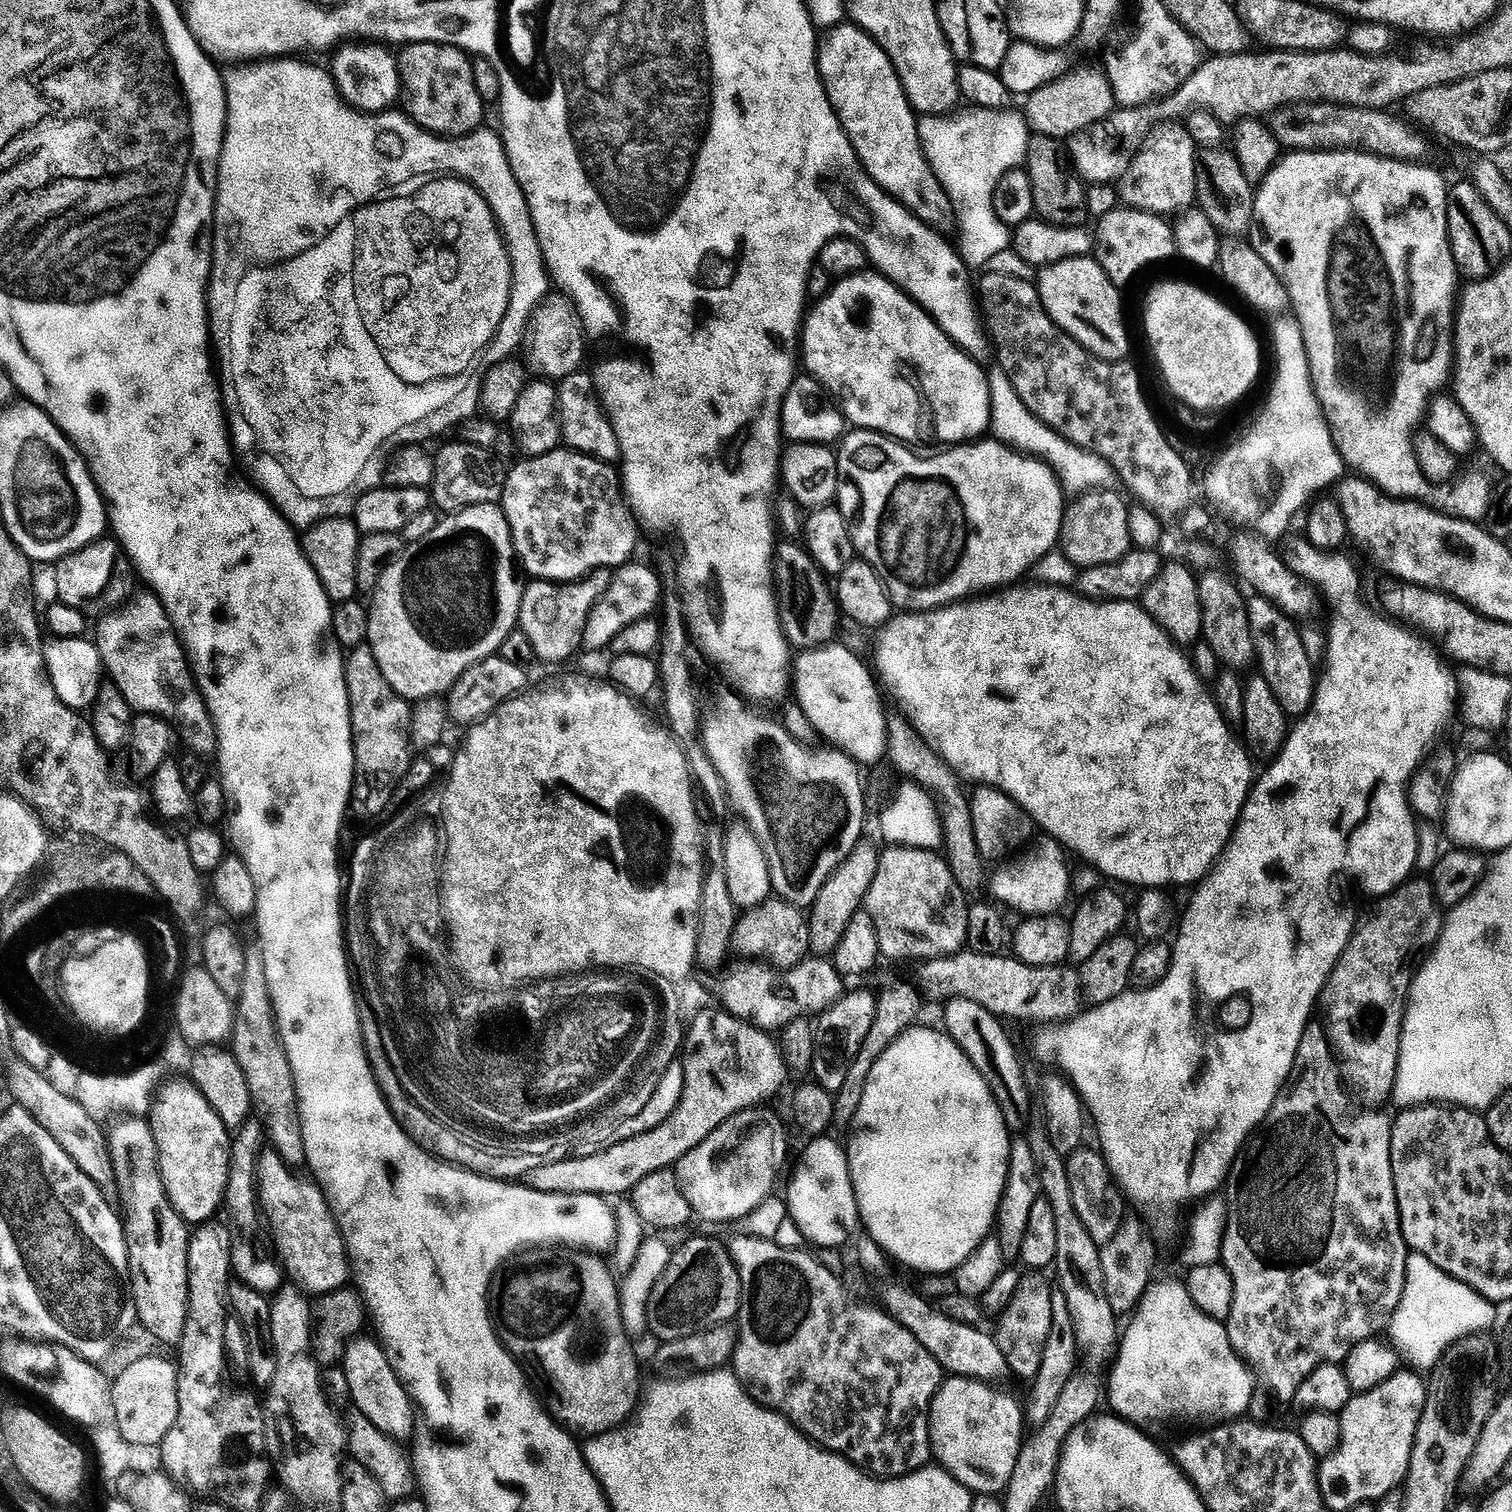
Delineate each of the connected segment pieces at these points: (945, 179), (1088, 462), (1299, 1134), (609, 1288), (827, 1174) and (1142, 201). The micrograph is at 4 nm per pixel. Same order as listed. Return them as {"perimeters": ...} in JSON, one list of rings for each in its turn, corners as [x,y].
{"perimeters":[[[[976,108],[964,112],[961,116],[926,116],[919,121],[920,141],[924,147],[926,158],[946,194],[950,198],[952,208],[956,212],[955,227],[960,227],[960,244],[958,251],[969,269],[987,269],[991,260],[996,260],[1010,248],[1010,228],[1003,224],[994,210],[994,190],[998,190],[998,182],[1008,172],[1017,171],[1028,159],[1028,137],[1030,129],[1027,119],[1019,111],[997,110],[995,108]]],[[[999,370],[993,372],[994,374],[991,373],[988,382],[988,389],[992,392],[990,428],[995,439],[1015,448],[1021,454],[1043,460],[1056,473],[1056,478],[1060,481],[1060,486],[1065,493],[1071,494],[1073,497],[1079,498],[1085,492],[1093,490],[1112,490],[1117,487],[1118,473],[1114,471],[1111,464],[1107,464],[1098,454],[1082,450],[1077,444],[1071,444],[1068,440],[1062,439],[1053,428],[1047,428],[1024,405],[1022,398],[1018,398],[1018,394],[1006,373]]],[[[1309,1023],[1304,1029],[1302,1042],[1296,1051],[1296,1065],[1292,1067],[1290,1087],[1276,1101],[1270,1114],[1264,1119],[1263,1127],[1268,1128],[1268,1133],[1265,1134],[1264,1140],[1247,1145],[1246,1156],[1248,1152],[1249,1164],[1244,1168],[1244,1177],[1236,1175],[1231,1177],[1232,1209],[1226,1212],[1226,1227],[1222,1232],[1222,1252],[1224,1248],[1222,1263],[1234,1282],[1234,1310],[1226,1321],[1232,1349],[1252,1369],[1252,1375],[1259,1383],[1261,1380],[1278,1399],[1288,1400],[1288,1402],[1295,1401],[1298,1390],[1310,1378],[1313,1370],[1322,1364],[1343,1365],[1354,1346],[1377,1335],[1376,1331],[1379,1330],[1380,1323],[1383,1320],[1385,1323],[1386,1320],[1384,1308],[1388,1308],[1389,1313],[1398,1310],[1404,1297],[1408,1273],[1410,1249],[1402,1234],[1392,1173],[1393,1121],[1387,1120],[1384,1116],[1376,1116],[1380,1114],[1368,1114],[1372,1116],[1360,1116],[1357,1120],[1347,1120],[1343,1110],[1340,1109],[1340,1100],[1335,1096],[1336,1088],[1332,1085],[1332,1072],[1334,1076],[1334,1057],[1332,1049],[1328,1047],[1328,1038],[1324,1035],[1324,1029],[1319,1023]]],[[[578,1251],[582,1252],[568,1252],[559,1257],[563,1264],[580,1264],[580,1268],[584,1268],[584,1304],[580,1304],[576,1320],[572,1320],[572,1324],[568,1324],[564,1332],[556,1332],[552,1340],[544,1340],[544,1344],[528,1344],[528,1348],[520,1352],[520,1360],[532,1360],[532,1368],[536,1368],[540,1376],[544,1376],[543,1395],[550,1407],[552,1419],[573,1434],[581,1432],[584,1438],[595,1438],[603,1432],[621,1427],[635,1413],[642,1399],[640,1364],[636,1361],[635,1350],[632,1349],[634,1340],[628,1336],[623,1324],[621,1285],[612,1277],[603,1258],[592,1253],[595,1251]]],[[[816,1138],[811,1141],[808,1152],[800,1156],[800,1165],[788,1184],[788,1215],[797,1224],[809,1245],[817,1244],[820,1248],[840,1248],[856,1232],[856,1224],[861,1223],[860,1207],[856,1205],[856,1191],[852,1185],[852,1172],[848,1168],[848,1153],[843,1147],[832,1141],[832,1138]]],[[[1164,122],[1161,123],[1159,126],[1153,127],[1151,131],[1144,137],[1142,143],[1139,145],[1140,153],[1133,155],[1131,157],[1130,163],[1128,168],[1125,169],[1124,175],[1122,179],[1119,181],[1118,184],[1118,196],[1121,201],[1129,208],[1137,208],[1139,212],[1155,212],[1157,216],[1167,217],[1169,215],[1168,212],[1177,212],[1188,210],[1193,207],[1192,204],[1196,200],[1196,168],[1198,172],[1198,160],[1196,164],[1196,152],[1198,153],[1198,144],[1197,141],[1194,139],[1193,133],[1191,131],[1188,132],[1186,129],[1183,128],[1183,123],[1180,122]]]]}

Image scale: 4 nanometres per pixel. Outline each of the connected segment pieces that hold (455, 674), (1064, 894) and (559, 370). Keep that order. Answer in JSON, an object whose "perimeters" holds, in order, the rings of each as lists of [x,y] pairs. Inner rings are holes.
{"perimeters":[[[[495,503],[479,504],[461,512],[445,515],[434,526],[434,530],[426,535],[426,538],[407,545],[404,551],[389,563],[376,584],[375,592],[371,593],[370,596],[368,610],[370,614],[370,634],[368,635],[367,647],[372,649],[374,658],[378,658],[378,666],[382,670],[382,674],[386,674],[386,682],[390,682],[390,686],[394,686],[394,690],[399,696],[404,697],[409,702],[443,697],[452,689],[454,682],[458,682],[458,678],[462,674],[466,674],[466,670],[470,670],[470,666],[497,655],[503,649],[500,647],[507,642],[508,635],[512,631],[514,633],[517,631],[520,622],[520,603],[524,597],[524,588],[522,583],[520,584],[519,578],[516,577],[516,568],[518,572],[516,543],[512,541],[512,531],[507,518],[504,516],[503,507],[497,506]]],[[[1044,838],[1041,844],[1033,843],[1019,858],[1005,863],[1001,867],[1005,868],[993,878],[992,888],[997,896],[995,899],[1001,905],[1009,904],[1028,916],[1050,916],[1059,913],[1060,907],[1067,902],[1073,891],[1073,873],[1068,870],[1067,858],[1069,859],[1065,849],[1054,839]]],[[[549,294],[534,310],[528,323],[522,345],[522,360],[533,377],[548,382],[565,380],[570,374],[581,371],[584,360],[584,336],[586,329],[583,320],[576,312],[576,306],[563,294]]]]}

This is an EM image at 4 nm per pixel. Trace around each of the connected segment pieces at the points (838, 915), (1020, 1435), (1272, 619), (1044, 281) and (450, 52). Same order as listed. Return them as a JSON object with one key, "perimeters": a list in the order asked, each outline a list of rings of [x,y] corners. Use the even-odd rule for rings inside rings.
{"perimeters":[[[[868,838],[861,839],[854,846],[852,853],[841,863],[840,867],[829,876],[823,890],[811,905],[808,929],[810,930],[810,952],[816,958],[835,957],[840,944],[848,933],[852,920],[861,915],[868,899],[870,886],[874,886],[874,874],[878,874],[878,862],[881,849],[875,848]]],[[[953,1375],[941,1384],[938,1394],[932,1399],[932,1409],[928,1415],[930,1442],[935,1463],[948,1472],[962,1487],[973,1494],[999,1497],[1004,1494],[1014,1474],[1020,1449],[1025,1443],[1025,1409],[1004,1392],[998,1392],[991,1383],[982,1379],[968,1379]]],[[[1253,595],[1248,600],[1248,617],[1252,623],[1252,633],[1256,643],[1258,669],[1262,679],[1274,690],[1284,715],[1289,718],[1303,718],[1316,701],[1318,672],[1312,669],[1308,648],[1295,628],[1293,618],[1280,611],[1271,601],[1261,595]],[[1296,716],[1296,717],[1295,717]]],[[[1091,255],[1075,256],[1052,264],[1039,273],[1038,291],[1044,309],[1050,318],[1066,334],[1070,334],[1098,358],[1113,362],[1129,359],[1132,344],[1128,341],[1128,328],[1124,325],[1124,304],[1120,301],[1121,289],[1102,270],[1102,266]]],[[[412,42],[404,53],[399,53],[400,87],[402,89],[402,108],[405,113],[425,132],[441,138],[468,136],[481,127],[486,105],[474,86],[474,70],[469,53],[455,48],[453,44],[421,44]]]]}

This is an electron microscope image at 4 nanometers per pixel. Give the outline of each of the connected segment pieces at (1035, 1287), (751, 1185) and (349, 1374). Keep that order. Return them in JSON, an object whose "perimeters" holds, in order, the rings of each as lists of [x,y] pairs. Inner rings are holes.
{"perimeters":[[[[1032,1270],[1021,1275],[1018,1290],[1014,1290],[1014,1298],[1010,1298],[1010,1306],[999,1316],[994,1337],[1002,1352],[1013,1377],[1021,1376],[1028,1382],[1035,1381],[1042,1370],[1042,1360],[1049,1338],[1054,1334],[1056,1320],[1056,1304],[1052,1301],[1052,1284],[1045,1273]]],[[[748,1109],[732,1116],[674,1166],[676,1182],[698,1218],[700,1216],[708,1222],[743,1221],[762,1201],[771,1197],[778,1162],[786,1154],[784,1149],[788,1146],[788,1136],[781,1120],[774,1113],[764,1111],[768,1110]]],[[[375,1339],[372,1340],[358,1341],[352,1348],[356,1356],[343,1357],[342,1367],[347,1395],[356,1403],[355,1411],[365,1415],[378,1430],[387,1434],[404,1432],[412,1424],[413,1405],[404,1383],[396,1377],[396,1371],[388,1363],[387,1356],[381,1354],[381,1345]]]]}

